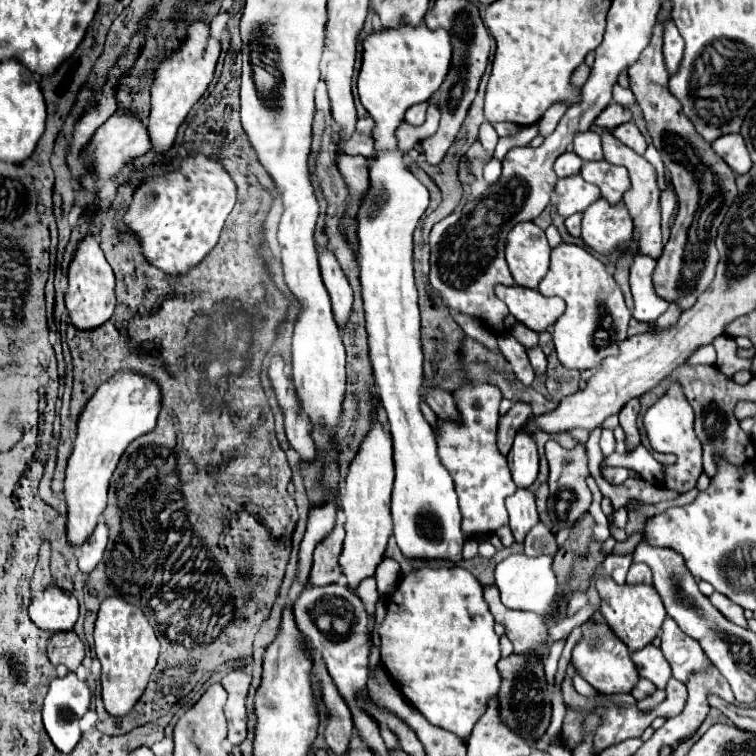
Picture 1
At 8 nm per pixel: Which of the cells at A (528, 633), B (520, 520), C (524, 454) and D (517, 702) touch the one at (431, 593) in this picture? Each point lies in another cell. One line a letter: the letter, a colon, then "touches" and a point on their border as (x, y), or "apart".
A: touches (487, 604)
B: apart
C: apart
D: touches (499, 674)

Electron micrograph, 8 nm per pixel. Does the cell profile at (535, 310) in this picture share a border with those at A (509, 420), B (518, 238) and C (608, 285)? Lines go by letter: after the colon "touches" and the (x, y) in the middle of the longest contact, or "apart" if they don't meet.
A: apart
B: touches (526, 287)
C: touches (554, 296)

